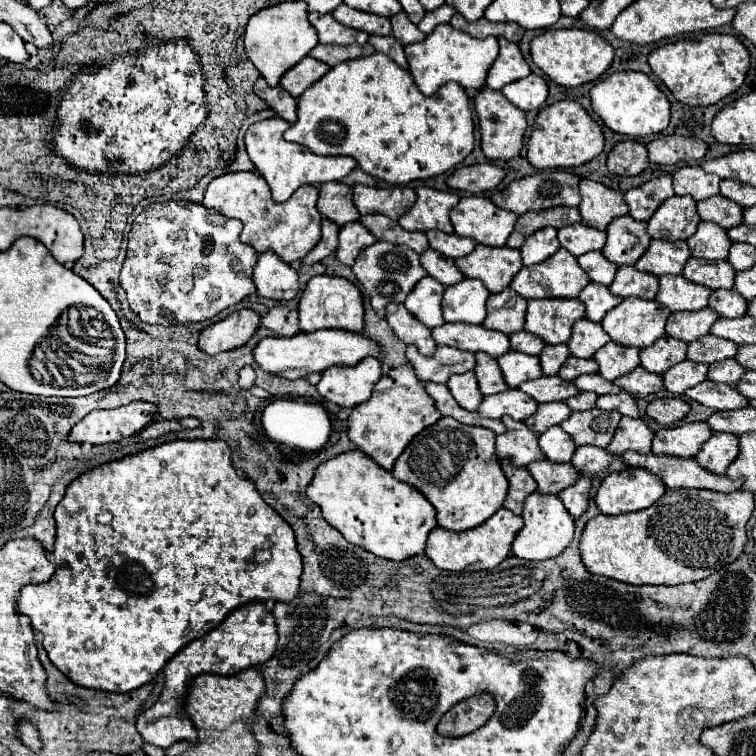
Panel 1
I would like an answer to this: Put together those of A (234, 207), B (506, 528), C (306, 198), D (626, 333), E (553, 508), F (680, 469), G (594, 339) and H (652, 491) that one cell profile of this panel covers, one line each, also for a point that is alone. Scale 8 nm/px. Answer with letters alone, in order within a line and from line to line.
A C
B
D
E
F
G
H

